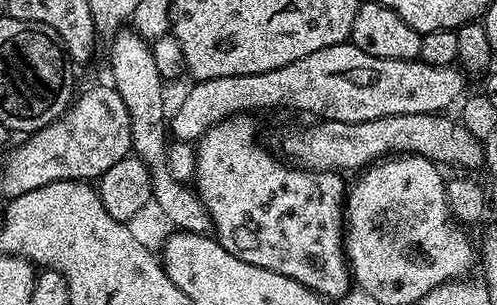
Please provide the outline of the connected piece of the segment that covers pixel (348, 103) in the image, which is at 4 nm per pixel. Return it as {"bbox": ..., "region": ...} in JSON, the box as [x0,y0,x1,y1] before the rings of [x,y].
{"bbox":[171,40,466,143],"region":[[[346,40],[319,48],[319,52],[303,56],[303,60],[291,60],[291,64],[271,72],[194,81],[181,102],[181,111],[173,118],[171,134],[176,141],[196,143],[207,128],[225,118],[273,110],[276,106],[281,110],[310,110],[326,122],[366,122],[396,114],[439,114],[448,111],[448,106],[466,93],[464,77],[453,64],[432,66],[420,60],[383,60],[367,56],[363,48],[355,48]]]}

